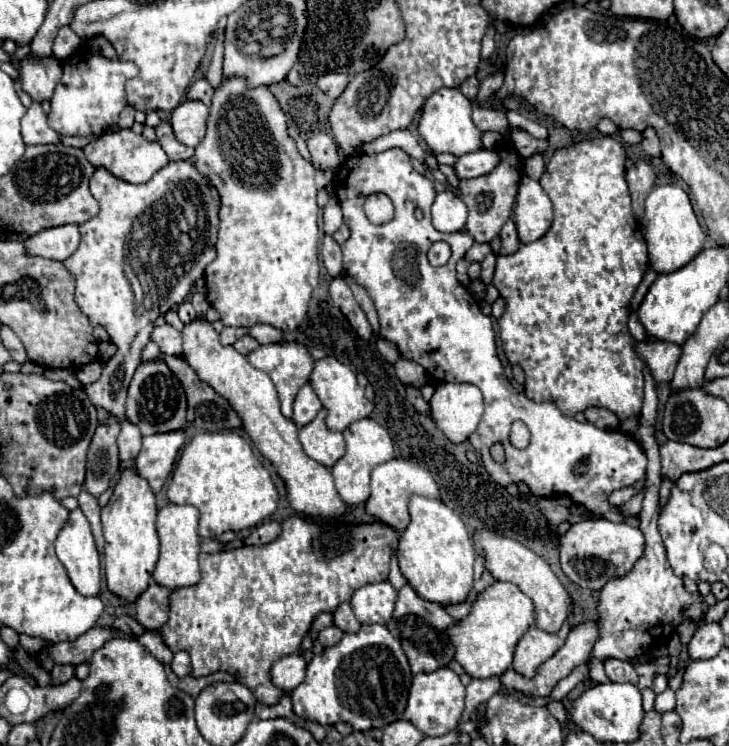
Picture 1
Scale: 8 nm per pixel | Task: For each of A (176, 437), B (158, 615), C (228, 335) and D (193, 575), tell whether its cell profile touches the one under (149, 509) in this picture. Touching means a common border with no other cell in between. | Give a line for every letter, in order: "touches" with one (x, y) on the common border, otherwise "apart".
A: touches (146, 480)
B: touches (143, 590)
C: apart
D: touches (159, 544)

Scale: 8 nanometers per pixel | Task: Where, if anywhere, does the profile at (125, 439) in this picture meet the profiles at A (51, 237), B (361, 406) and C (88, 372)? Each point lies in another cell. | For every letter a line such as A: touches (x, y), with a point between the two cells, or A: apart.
A: apart
B: apart
C: apart

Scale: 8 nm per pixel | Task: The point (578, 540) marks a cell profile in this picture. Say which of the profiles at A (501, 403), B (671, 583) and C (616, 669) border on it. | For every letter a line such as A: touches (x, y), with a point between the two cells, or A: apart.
A: touches (610, 519)
B: touches (634, 563)
C: apart

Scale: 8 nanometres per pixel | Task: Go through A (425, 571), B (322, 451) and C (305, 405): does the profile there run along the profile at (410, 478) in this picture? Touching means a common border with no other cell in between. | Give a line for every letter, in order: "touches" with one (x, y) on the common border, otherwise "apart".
A: touches (408, 505)
B: apart
C: apart

